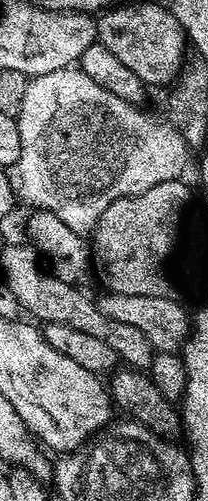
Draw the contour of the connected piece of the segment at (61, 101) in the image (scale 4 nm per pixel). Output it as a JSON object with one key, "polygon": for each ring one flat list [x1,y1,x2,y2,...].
{"polygon":[[69,68,59,70,58,72,46,72,42,76,31,79,26,88,26,96,22,96,22,112,20,117,16,119,18,124,18,132,22,136,22,156,18,163,18,171,20,170,20,180,18,178,18,194,21,199,24,198,29,202,29,207,37,210,45,210,47,206,52,206,50,212,56,213,60,210,60,214,64,214,64,218,68,218,68,222,72,222,72,228,77,232,88,232,95,227,99,217,102,216,106,208,110,204,118,200,120,197,134,197,136,194,146,192,148,188,153,188,162,181,174,181,179,179,184,173,183,170,188,166,188,155,190,149,184,142,184,137,176,129,172,127,172,123,163,117,155,118,135,102,127,102,118,96,114,96,105,90,100,83,90,80,90,76,86,76,79,68]]}

